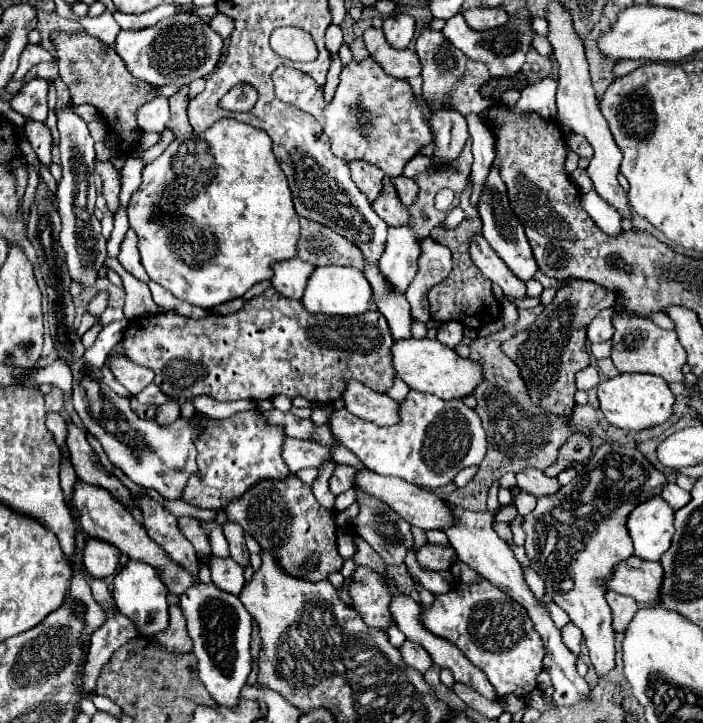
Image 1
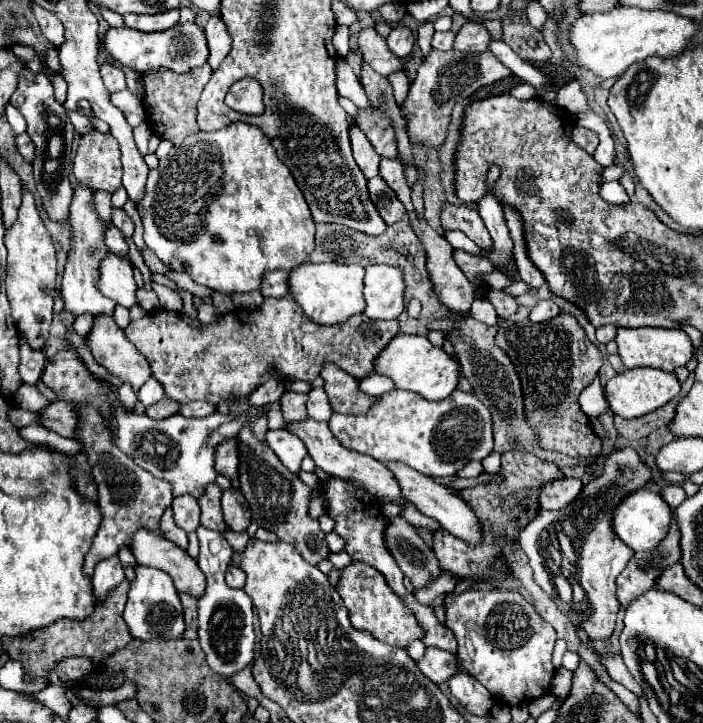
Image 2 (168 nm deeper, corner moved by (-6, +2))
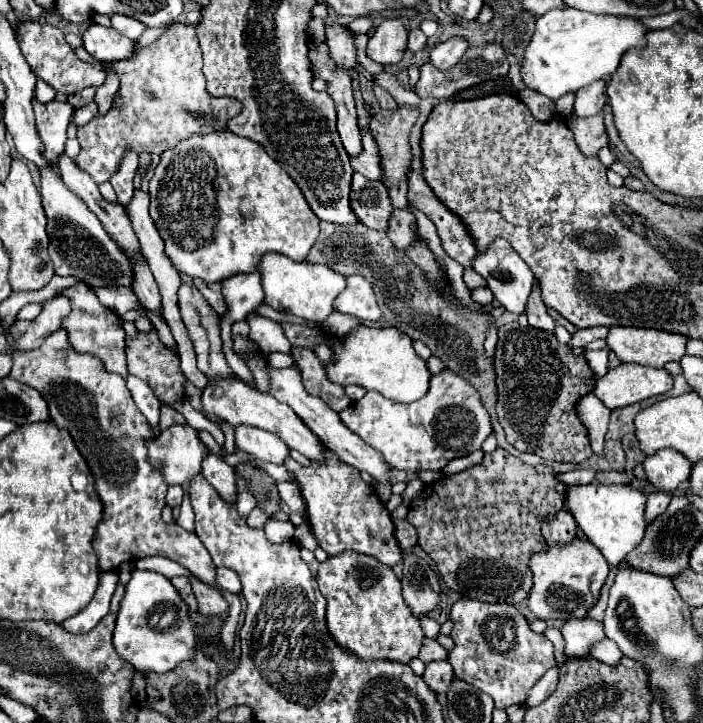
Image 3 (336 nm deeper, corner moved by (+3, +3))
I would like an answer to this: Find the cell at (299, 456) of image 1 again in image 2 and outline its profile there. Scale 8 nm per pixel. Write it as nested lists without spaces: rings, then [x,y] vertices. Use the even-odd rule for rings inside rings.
[[[269,429],[265,433],[265,443],[267,443],[267,447],[271,447],[275,451],[275,455],[281,459],[281,463],[289,471],[293,471],[293,473],[299,471],[301,461],[307,455],[305,445],[301,443],[301,439],[297,439],[295,435],[289,435],[283,429],[277,429],[277,431]]]

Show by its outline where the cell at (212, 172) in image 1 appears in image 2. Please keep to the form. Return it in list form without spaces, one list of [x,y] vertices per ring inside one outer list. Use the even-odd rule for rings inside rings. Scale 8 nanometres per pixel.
[[[231,123],[229,127],[223,127],[221,131],[213,131],[213,133],[203,133],[199,131],[197,135],[189,135],[181,147],[173,147],[171,153],[167,157],[163,157],[159,161],[159,167],[149,171],[147,177],[147,185],[145,185],[145,199],[141,201],[141,221],[145,227],[145,243],[149,249],[153,249],[157,253],[157,257],[173,271],[177,273],[187,273],[191,275],[191,279],[199,285],[207,285],[213,291],[219,293],[245,293],[245,291],[253,291],[259,287],[261,275],[265,271],[275,271],[275,269],[295,269],[297,265],[305,263],[311,255],[311,251],[315,249],[315,223],[311,217],[311,211],[307,207],[307,201],[301,193],[301,189],[297,187],[291,171],[277,159],[277,153],[273,151],[273,145],[269,143],[269,139],[265,139],[265,135],[261,135],[261,131],[257,131],[257,127],[249,127],[247,123]]]

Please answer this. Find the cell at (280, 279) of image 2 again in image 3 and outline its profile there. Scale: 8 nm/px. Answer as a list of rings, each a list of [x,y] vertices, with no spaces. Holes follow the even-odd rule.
[[[258,272],[254,274],[236,274],[222,282],[222,294],[226,298],[228,312],[220,318],[222,332],[230,332],[230,324],[234,320],[242,320],[254,310],[258,304],[264,302],[262,278]]]

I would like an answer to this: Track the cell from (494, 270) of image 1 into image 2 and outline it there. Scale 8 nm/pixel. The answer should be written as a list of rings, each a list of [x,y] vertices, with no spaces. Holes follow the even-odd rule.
[[[443,203],[441,205],[441,225],[445,231],[463,231],[481,247],[489,247],[489,231],[479,217],[477,209]]]

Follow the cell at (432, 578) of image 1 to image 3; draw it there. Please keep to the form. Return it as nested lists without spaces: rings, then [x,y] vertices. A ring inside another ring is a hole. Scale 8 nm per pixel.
[[[420,616],[420,624],[422,624],[422,630],[428,638],[436,638],[438,632],[440,632],[440,624],[428,616]]]

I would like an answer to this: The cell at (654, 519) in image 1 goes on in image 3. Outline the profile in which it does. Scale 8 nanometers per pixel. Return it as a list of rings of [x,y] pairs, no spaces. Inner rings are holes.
[[[630,484],[570,486],[570,500],[566,500],[564,504],[576,518],[582,532],[588,536],[588,540],[602,550],[612,568],[616,568],[618,562],[622,562],[622,558],[632,552],[644,538],[646,494]]]

